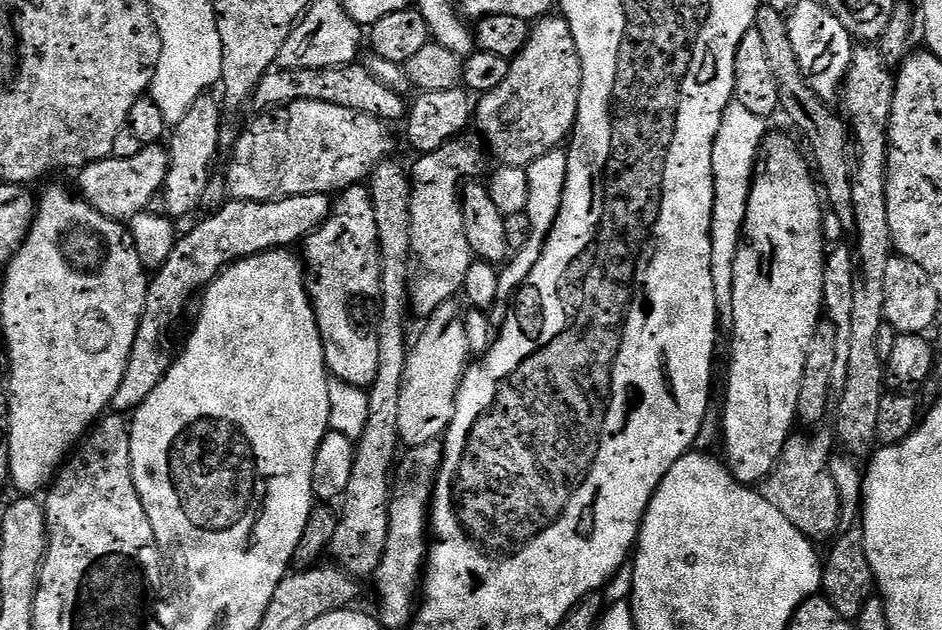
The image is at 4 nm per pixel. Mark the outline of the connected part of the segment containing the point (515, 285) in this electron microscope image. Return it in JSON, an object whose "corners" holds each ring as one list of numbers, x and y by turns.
{"corners":[[557,150,550,154,542,154,542,158,538,158,533,164,528,165,527,169,528,181,530,182,530,198,526,202,523,211,530,220,530,234,526,238,526,246,515,249,511,259,499,269,498,298,492,309,487,313,489,322,493,324,493,329,496,330,504,325,505,318,513,311,516,294,520,291,521,286,527,282,530,270,534,270,534,262,538,262,546,238,558,218,558,210,562,206,562,194,566,186,567,151]]}

